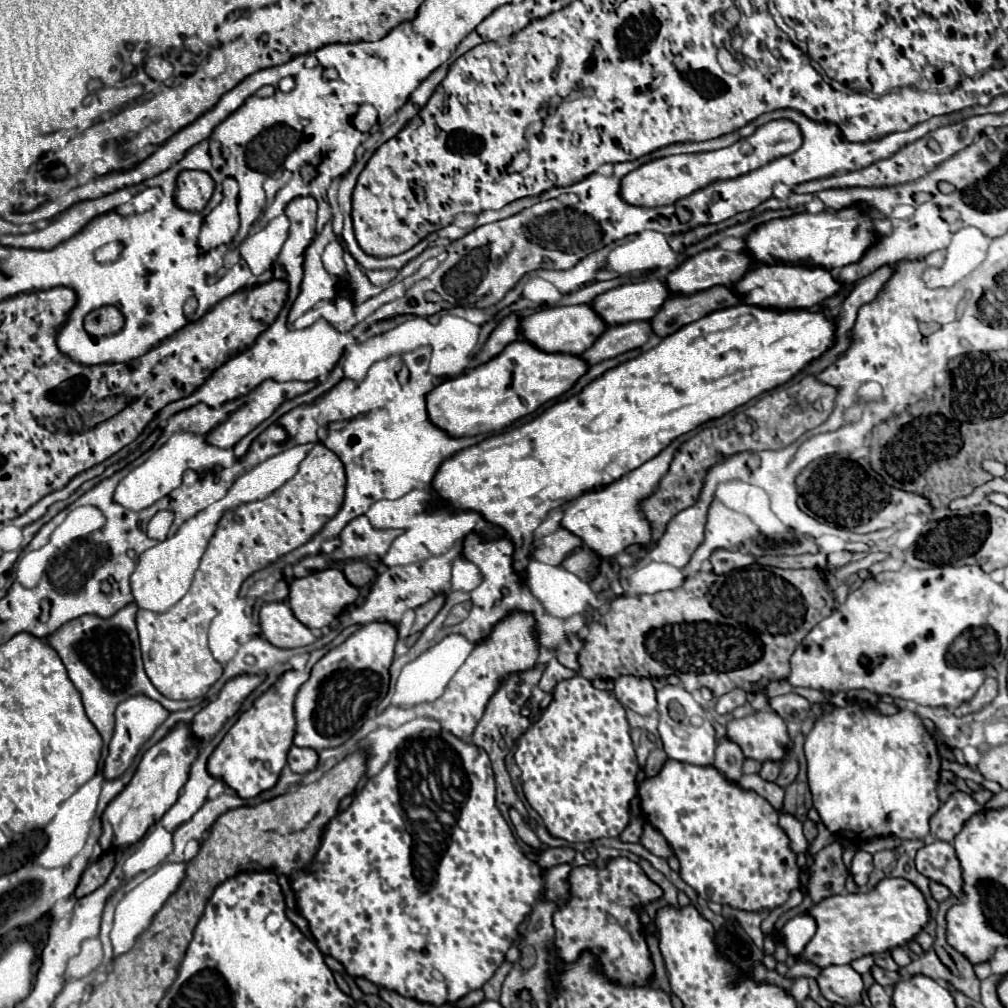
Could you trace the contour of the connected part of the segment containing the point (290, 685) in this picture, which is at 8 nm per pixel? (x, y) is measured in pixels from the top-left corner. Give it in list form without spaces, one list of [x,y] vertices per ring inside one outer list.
[[[353,625],[344,629],[330,644],[310,653],[307,667],[303,671],[295,671],[295,669],[285,671],[261,697],[257,697],[253,707],[249,707],[245,713],[239,715],[237,723],[227,731],[219,747],[209,757],[207,763],[209,773],[213,777],[221,777],[243,799],[255,797],[261,791],[271,789],[277,783],[279,773],[287,763],[289,747],[293,745],[293,733],[295,733],[293,701],[299,687],[309,679],[311,668],[326,652],[340,645],[359,628],[360,626]]]

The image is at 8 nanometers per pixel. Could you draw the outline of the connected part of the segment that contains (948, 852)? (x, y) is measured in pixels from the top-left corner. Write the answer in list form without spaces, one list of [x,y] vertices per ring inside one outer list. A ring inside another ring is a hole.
[[[935,841],[917,851],[915,859],[917,871],[929,877],[931,881],[943,883],[951,889],[955,897],[963,897],[963,871],[959,867],[959,859],[951,843]]]

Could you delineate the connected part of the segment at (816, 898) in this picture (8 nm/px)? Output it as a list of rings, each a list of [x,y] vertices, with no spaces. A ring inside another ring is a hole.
[[[835,841],[815,855],[809,879],[809,897],[813,899],[813,903],[819,903],[831,895],[845,893],[847,867],[843,865],[841,853],[843,847],[839,841]]]

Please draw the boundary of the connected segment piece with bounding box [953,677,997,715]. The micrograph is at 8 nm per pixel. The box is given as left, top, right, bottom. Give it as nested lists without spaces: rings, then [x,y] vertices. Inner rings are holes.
[[[987,677],[987,679],[985,679],[985,683],[983,683],[983,685],[979,687],[979,691],[975,693],[975,697],[973,697],[969,703],[959,705],[953,713],[955,713],[955,715],[975,713],[975,711],[979,711],[981,707],[985,707],[987,703],[991,703],[991,701],[995,699],[995,695],[997,695],[997,681],[995,681],[993,677]],[[967,709],[971,709],[971,711],[967,711]]]

